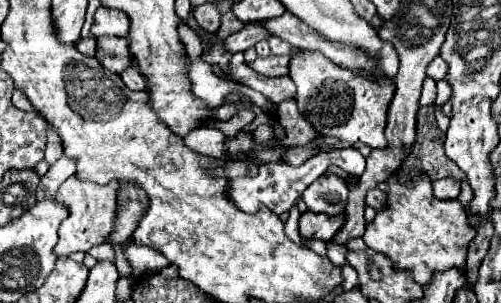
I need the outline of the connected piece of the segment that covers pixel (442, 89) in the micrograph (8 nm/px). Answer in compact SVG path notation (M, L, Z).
M439 80L436 82L437 85L437 97L434 104L442 106L446 101L450 99L451 87L445 80Z

